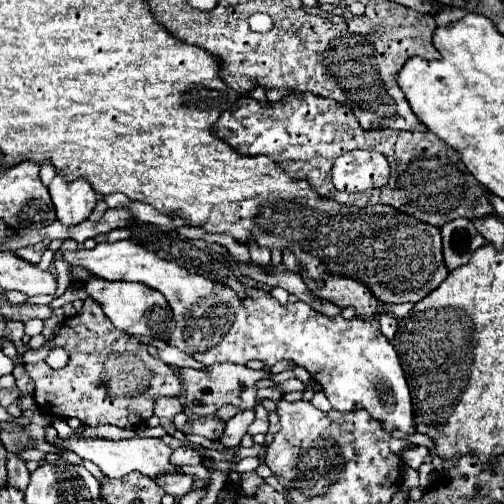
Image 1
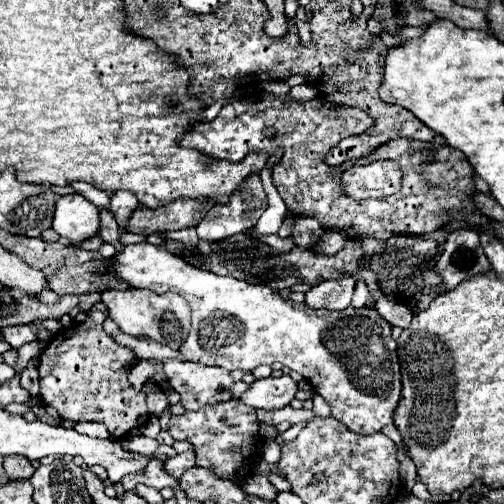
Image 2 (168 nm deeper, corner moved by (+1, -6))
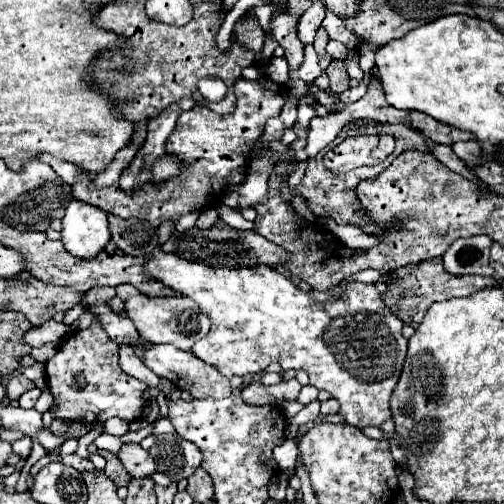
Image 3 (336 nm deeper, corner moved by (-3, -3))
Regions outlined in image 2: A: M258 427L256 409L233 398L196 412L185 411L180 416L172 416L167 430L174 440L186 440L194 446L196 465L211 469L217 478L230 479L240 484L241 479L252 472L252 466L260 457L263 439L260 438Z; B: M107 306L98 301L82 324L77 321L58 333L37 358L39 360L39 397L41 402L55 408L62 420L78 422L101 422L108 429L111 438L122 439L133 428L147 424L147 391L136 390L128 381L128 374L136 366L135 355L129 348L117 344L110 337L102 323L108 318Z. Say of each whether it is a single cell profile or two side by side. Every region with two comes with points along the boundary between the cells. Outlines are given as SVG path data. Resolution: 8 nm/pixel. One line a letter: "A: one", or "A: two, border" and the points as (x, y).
A: one
B: one

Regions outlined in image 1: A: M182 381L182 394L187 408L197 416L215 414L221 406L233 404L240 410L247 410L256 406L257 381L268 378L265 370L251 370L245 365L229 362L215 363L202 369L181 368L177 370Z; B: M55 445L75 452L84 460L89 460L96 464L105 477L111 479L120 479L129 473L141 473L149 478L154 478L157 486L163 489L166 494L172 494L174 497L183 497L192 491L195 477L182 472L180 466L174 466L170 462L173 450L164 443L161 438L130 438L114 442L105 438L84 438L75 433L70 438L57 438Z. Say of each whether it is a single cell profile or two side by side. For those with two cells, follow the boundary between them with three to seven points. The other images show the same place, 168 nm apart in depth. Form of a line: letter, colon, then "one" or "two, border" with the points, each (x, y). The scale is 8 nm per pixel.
A: one
B: two, border (182, 472), (159, 473), (155, 478)

